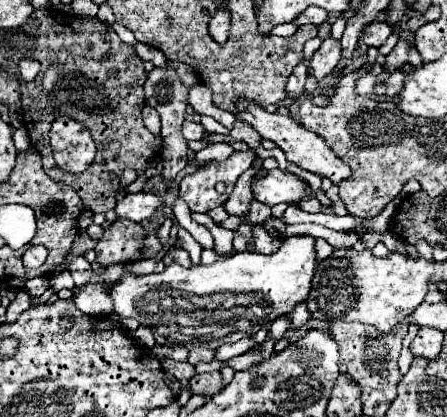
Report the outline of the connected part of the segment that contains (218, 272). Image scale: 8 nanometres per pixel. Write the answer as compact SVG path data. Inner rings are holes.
M285 237L285 243L273 255L261 253L235 253L227 261L213 265L191 265L189 269L179 263L167 265L161 273L135 275L123 271L121 279L109 285L109 297L113 299L113 311L121 317L133 317L141 325L149 327L157 335L159 345L169 347L207 347L217 349L223 343L235 343L243 337L251 337L267 323L277 317L291 313L293 307L307 299L311 289L311 279L315 273L315 239L313 237Z

